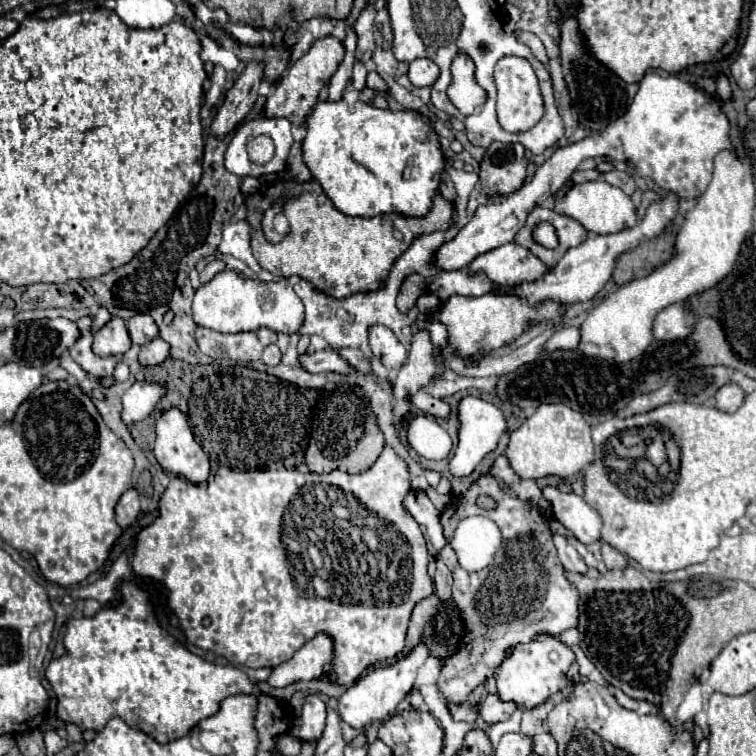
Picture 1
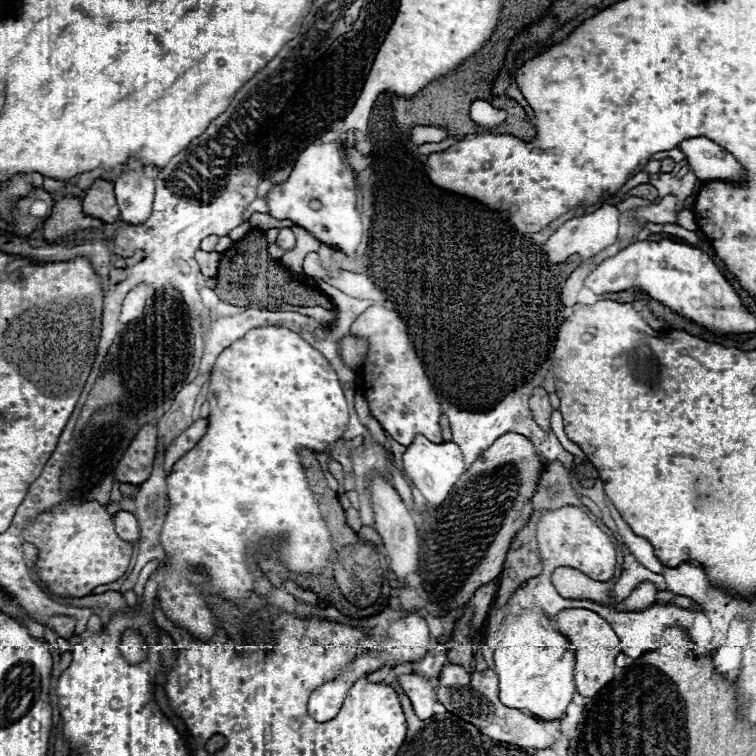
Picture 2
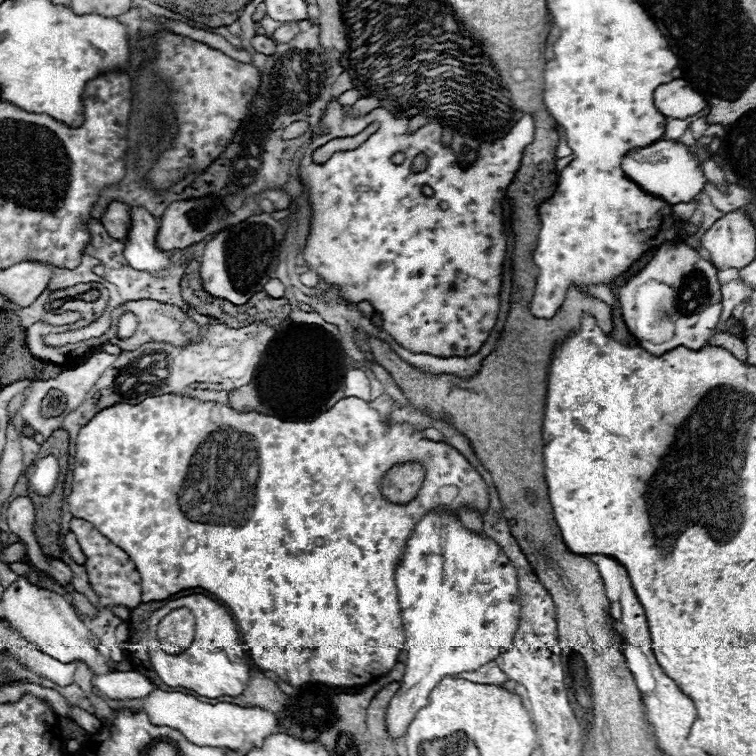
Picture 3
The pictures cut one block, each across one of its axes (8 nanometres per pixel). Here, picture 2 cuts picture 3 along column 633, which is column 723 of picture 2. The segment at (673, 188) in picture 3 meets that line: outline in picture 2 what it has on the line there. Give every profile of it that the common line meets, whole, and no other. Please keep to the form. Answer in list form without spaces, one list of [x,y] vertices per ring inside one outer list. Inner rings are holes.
[[[704,136],[686,138],[680,142],[680,150],[686,154],[690,168],[700,180],[736,182],[744,178],[744,170],[734,156]]]

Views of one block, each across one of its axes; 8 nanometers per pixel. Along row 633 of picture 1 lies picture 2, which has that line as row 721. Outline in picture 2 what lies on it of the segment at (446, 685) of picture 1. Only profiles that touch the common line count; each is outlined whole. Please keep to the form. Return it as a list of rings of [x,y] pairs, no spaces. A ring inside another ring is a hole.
[[[446,664],[440,672],[440,686],[438,686],[438,700],[446,706],[448,712],[456,714],[464,722],[474,724],[480,728],[482,734],[496,742],[506,742],[520,748],[534,748],[546,750],[552,748],[556,742],[562,740],[562,718],[556,720],[540,720],[536,716],[528,716],[516,708],[508,708],[498,698],[498,676],[494,670],[486,668],[482,672],[466,672],[460,666]]]

